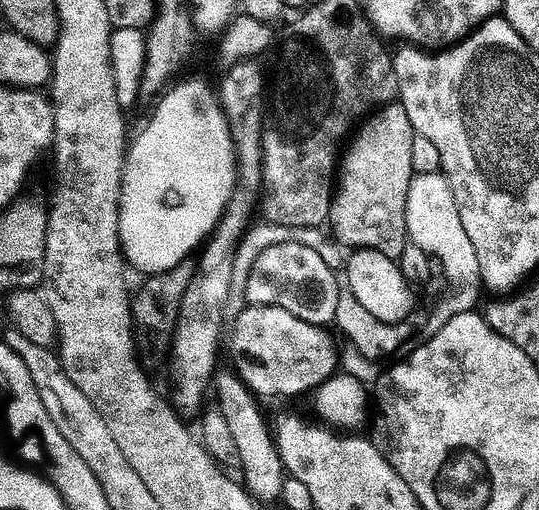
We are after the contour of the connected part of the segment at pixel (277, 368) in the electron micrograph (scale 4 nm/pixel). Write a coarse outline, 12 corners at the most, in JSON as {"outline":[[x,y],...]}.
{"outline":[[276,307],[236,317],[232,365],[255,396],[317,392],[339,370],[329,330]]}

